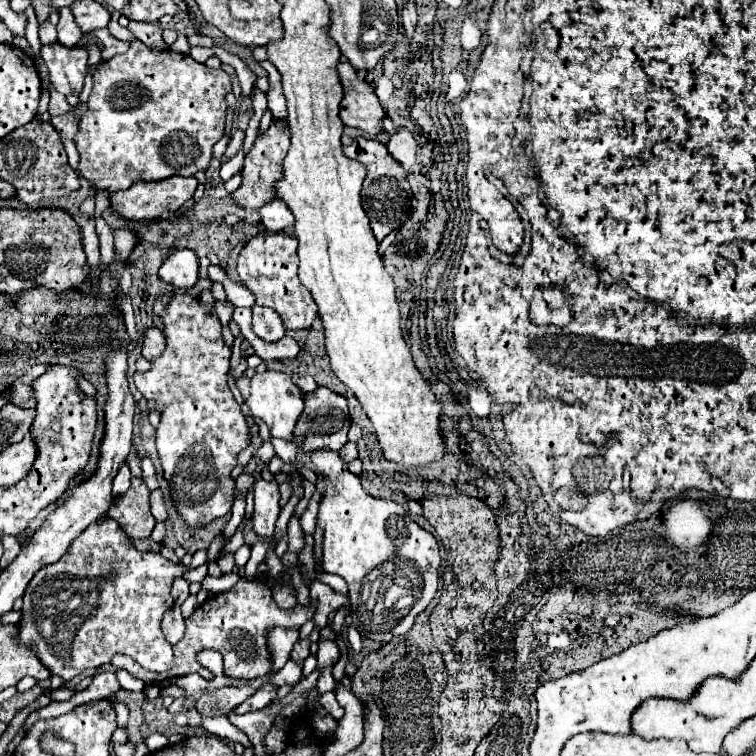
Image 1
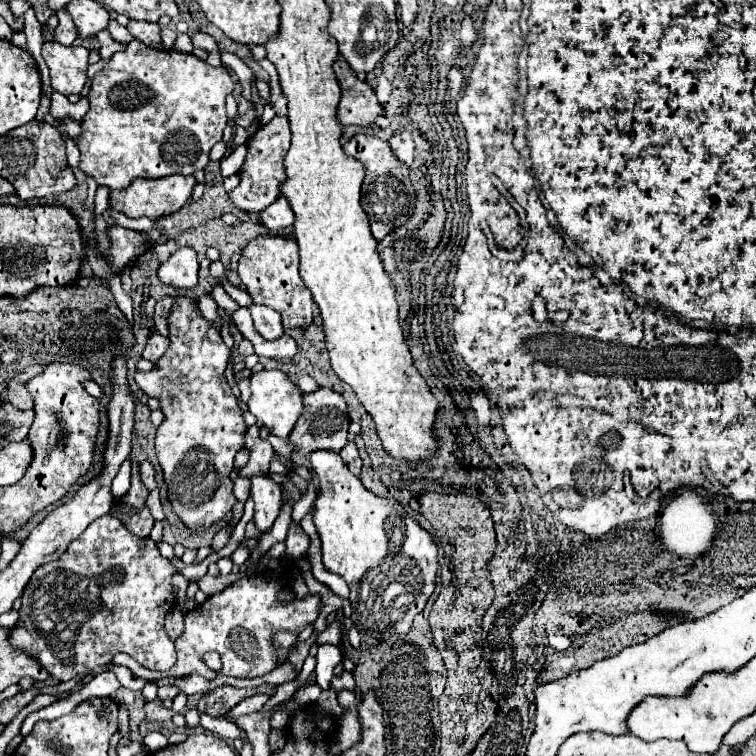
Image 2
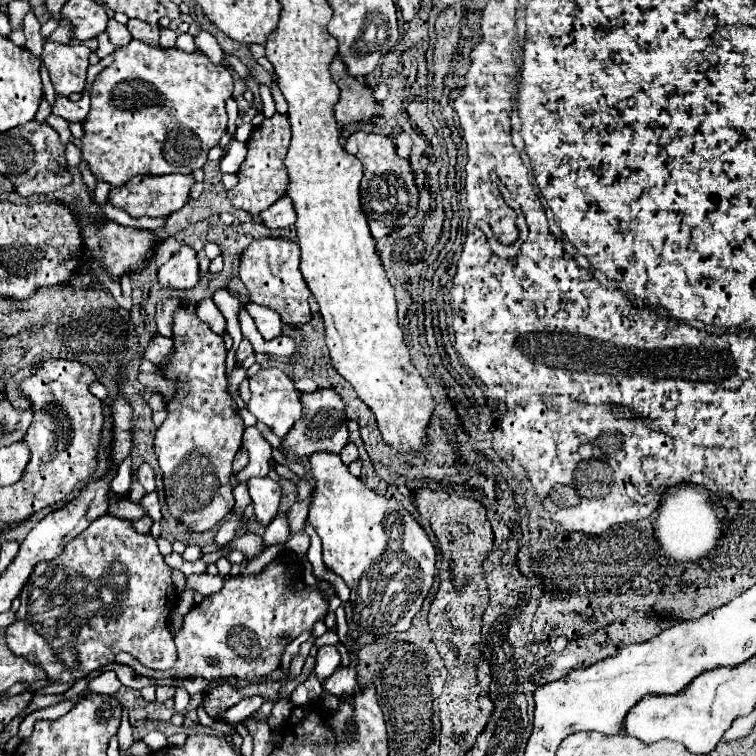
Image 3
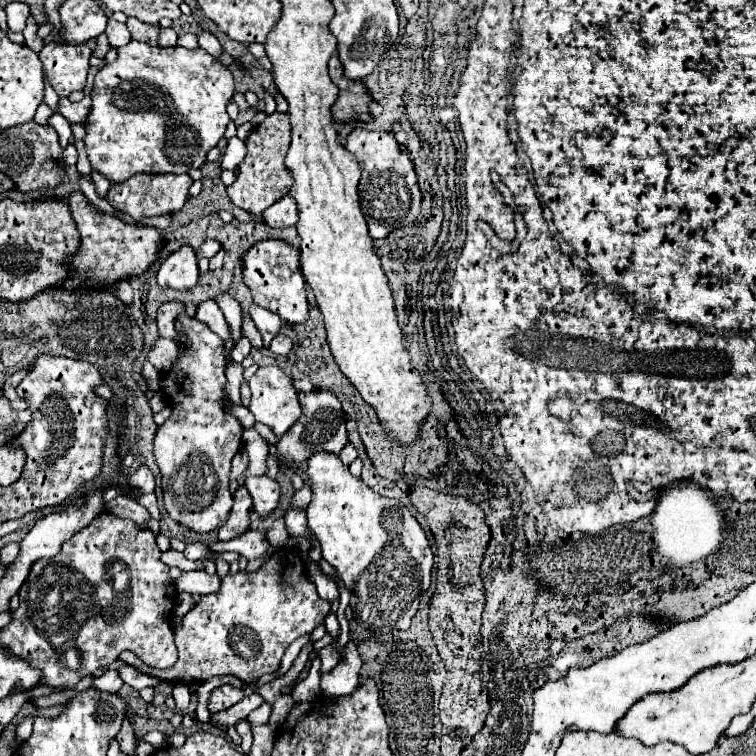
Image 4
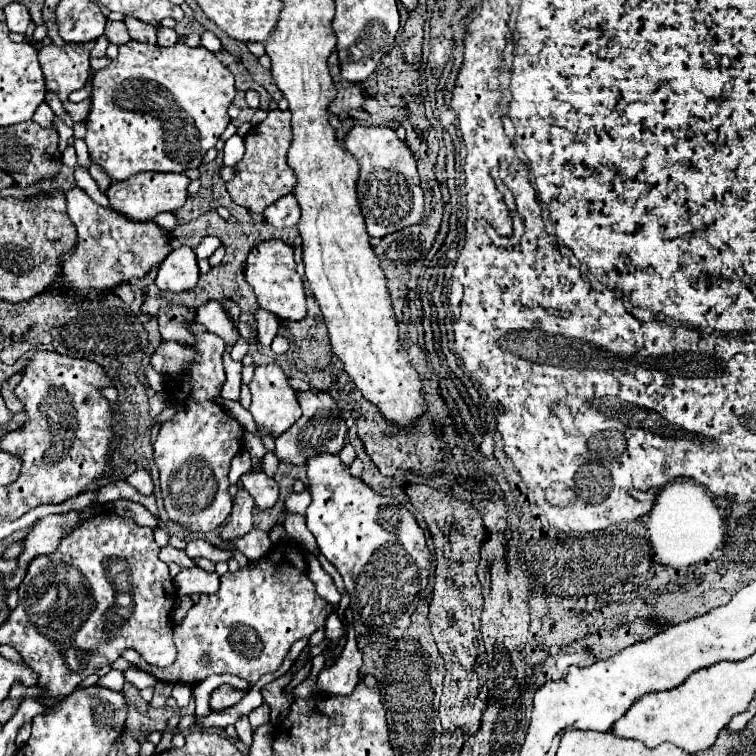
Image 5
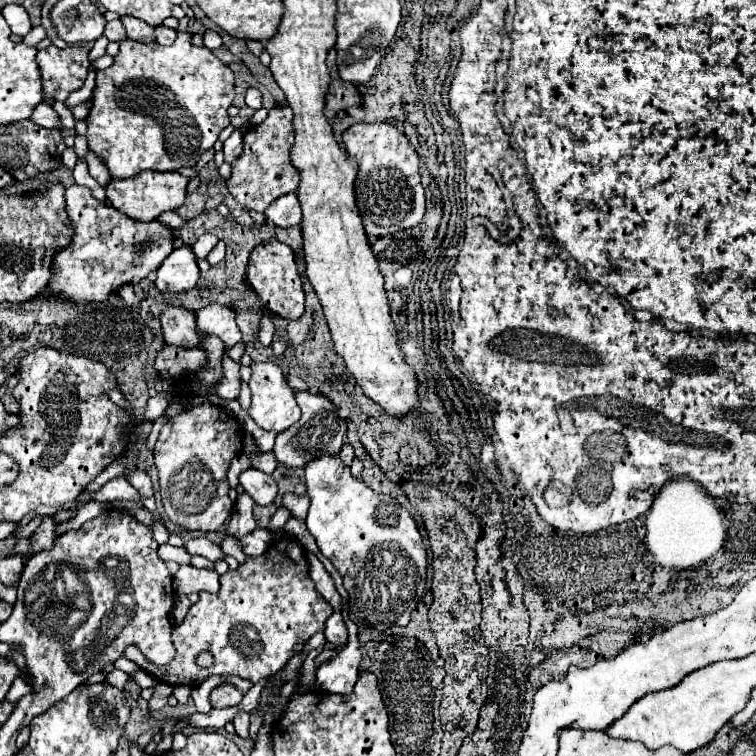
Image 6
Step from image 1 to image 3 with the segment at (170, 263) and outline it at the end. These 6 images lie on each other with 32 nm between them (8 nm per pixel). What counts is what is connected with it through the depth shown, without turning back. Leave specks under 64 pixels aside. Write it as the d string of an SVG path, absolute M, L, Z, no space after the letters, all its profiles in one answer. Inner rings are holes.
M182 246L170 260L158 268L158 280L162 286L186 290L194 288L198 282L198 262L196 252L188 246Z

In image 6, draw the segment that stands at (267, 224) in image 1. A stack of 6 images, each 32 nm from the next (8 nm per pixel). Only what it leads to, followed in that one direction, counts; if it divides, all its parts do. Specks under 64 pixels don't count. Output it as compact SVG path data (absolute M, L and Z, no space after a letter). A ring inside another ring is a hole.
M294 192L284 194L280 198L276 198L276 202L272 202L266 208L266 218L280 226L280 228L288 228L288 226L296 226L302 220L302 208L298 202L298 196Z

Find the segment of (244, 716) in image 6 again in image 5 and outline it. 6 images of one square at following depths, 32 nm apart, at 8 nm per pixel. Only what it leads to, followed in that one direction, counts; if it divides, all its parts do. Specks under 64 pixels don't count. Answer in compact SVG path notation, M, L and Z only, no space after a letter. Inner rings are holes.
M240 716L240 720L236 720L236 734L238 734L238 738L246 744L246 746L250 746L250 742L252 742L252 728L250 728L250 722L248 722L248 716Z

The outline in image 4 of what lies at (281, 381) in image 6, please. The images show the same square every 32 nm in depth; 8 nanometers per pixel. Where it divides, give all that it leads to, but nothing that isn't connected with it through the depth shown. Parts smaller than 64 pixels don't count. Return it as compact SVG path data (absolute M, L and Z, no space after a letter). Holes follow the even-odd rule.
M264 366L248 382L252 390L252 402L248 410L256 422L266 424L276 436L282 436L302 414L298 394L278 366Z

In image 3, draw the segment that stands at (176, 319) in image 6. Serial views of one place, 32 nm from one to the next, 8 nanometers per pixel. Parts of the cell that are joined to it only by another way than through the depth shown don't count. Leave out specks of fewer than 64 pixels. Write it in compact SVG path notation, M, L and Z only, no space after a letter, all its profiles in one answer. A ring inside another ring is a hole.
M164 300L162 304L158 304L156 308L156 324L158 324L158 334L160 336L168 336L172 338L172 318L174 318L174 312L180 310L182 304L180 300Z

